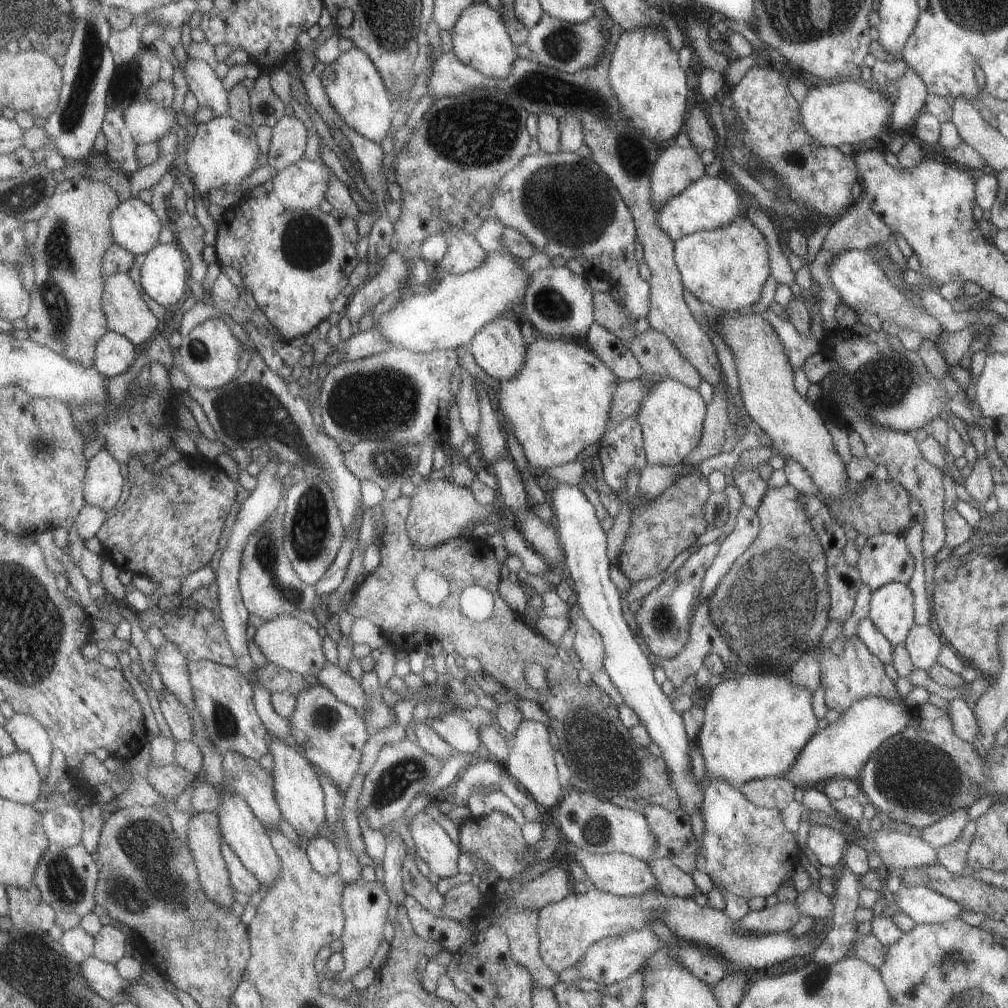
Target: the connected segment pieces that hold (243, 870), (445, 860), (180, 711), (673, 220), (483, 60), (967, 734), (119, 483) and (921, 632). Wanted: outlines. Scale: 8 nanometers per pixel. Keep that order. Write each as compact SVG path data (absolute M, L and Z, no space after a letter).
M223 840L222 842L223 859L230 873L230 882L232 888L241 894L251 897L252 894L258 892L261 888L261 882L243 865L237 853L232 850L232 847Z
M422 811L416 814L408 828L415 842L416 853L427 863L431 873L441 879L459 873L460 847L437 822Z
M166 687L159 698L160 710L175 741L189 741L190 739L194 739L195 730L192 717L180 699Z
M704 175L690 186L687 186L680 194L672 197L659 211L657 211L656 222L672 241L682 238L696 231L712 230L726 226L735 218L745 216L747 207L741 204L739 194L724 181L722 175Z
M484 2L473 4L460 18L451 32L453 53L466 63L473 66L482 76L494 80L505 79L511 74L515 48L510 36L507 36L499 12L486 6Z
M962 696L948 702L946 709L954 734L964 742L971 743L980 736L978 722L973 710L967 706Z
M106 447L88 461L85 494L89 505L96 505L109 513L115 510L115 504L123 496L121 492L123 492L123 482L125 482L125 472L121 471L121 465Z
M932 624L912 625L904 639L914 669L927 671L936 664L943 641Z

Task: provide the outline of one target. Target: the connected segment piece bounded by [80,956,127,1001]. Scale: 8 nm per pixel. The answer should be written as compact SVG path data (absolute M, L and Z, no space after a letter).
M95 956L80 965L81 971L94 992L107 1001L122 994L127 986L115 964L102 962Z

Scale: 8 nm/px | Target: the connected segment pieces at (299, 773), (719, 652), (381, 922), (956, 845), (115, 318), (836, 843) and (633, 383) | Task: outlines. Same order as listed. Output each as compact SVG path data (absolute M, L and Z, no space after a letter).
M274 737L270 738L269 747L274 757L275 767L272 775L282 818L291 825L300 839L313 841L326 822L326 796L318 775L312 770L313 764L305 754L299 754Z
M706 602L695 606L694 614L690 619L690 626L686 633L686 642L680 649L680 652L673 656L671 659L663 659L658 655L655 658L655 665L661 667L665 673L666 679L668 679L675 687L683 685L689 675L694 673L703 665L709 658L720 658L720 662L728 668L730 661L730 650L723 642L719 632L715 629L715 626L708 618L708 607Z
M360 881L358 885L348 887L344 902L348 916L341 937L344 944L341 952L345 960L345 969L334 977L347 981L359 971L370 966L375 952L379 950L379 946L381 946L381 942L384 940L383 928L385 928L385 922L388 921L386 916L391 902L387 891L376 884L369 885Z
M967 821L961 833L952 842L937 849L937 863L949 873L960 874L966 866L966 851L974 831L974 822Z
M118 273L106 280L102 306L108 321L108 330L129 338L140 349L148 344L159 328L159 320L147 306L146 298L142 287L137 286L137 282L133 282L129 274Z
M811 823L805 845L819 865L839 868L847 841L844 834L828 825Z
M639 379L619 381L610 405L606 430L625 418L634 417L649 390L648 384Z

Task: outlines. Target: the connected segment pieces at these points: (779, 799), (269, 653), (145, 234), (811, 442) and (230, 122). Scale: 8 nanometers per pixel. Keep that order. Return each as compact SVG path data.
M770 777L744 783L738 790L754 806L780 812L793 801L794 787L784 777Z
M283 615L271 621L265 621L254 636L256 646L263 652L269 663L284 670L306 676L317 676L328 666L327 658L323 657L323 638L318 629L296 616Z
M137 197L122 202L114 211L111 231L116 244L135 255L147 255L159 245L161 218Z
M744 310L735 314L710 313L710 328L717 332L724 343L731 349L733 361L737 368L739 379L740 399L743 402L743 410L747 413L752 424L769 438L771 448L785 460L796 462L807 472L817 492L825 498L825 507L828 514L841 526L852 528L857 535L871 536L880 533L892 533L900 535L908 530L909 522L912 521L909 510L909 494L897 483L888 478L886 481L873 479L871 484L865 484L863 489L856 492L857 485L848 481L846 468L839 454L835 451L830 433L824 426L825 422L814 405L805 397L797 394L793 386L793 370L789 365L774 329L762 318L761 314Z
M228 114L215 117L207 124L199 123L197 128L193 141L187 145L186 164L189 177L202 196L222 187L243 186L245 178L251 176L259 164L262 154L253 127Z

